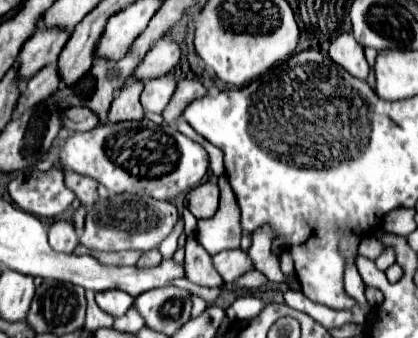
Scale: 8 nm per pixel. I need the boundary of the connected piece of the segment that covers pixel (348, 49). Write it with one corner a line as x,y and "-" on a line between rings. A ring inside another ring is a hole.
342,32
338,34
328,48
328,54
334,62
338,62
340,66
344,66
344,70
348,70
350,74
358,76
358,78
366,78
370,72
370,66
364,58
364,50
362,46
356,42
352,32

